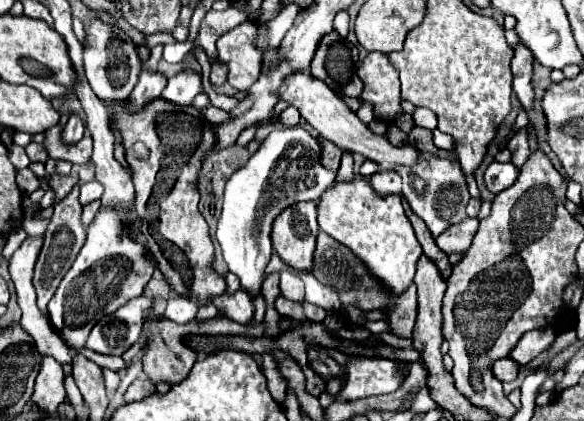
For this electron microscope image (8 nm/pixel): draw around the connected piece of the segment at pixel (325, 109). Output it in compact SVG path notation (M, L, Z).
M297 73L295 77L287 77L287 85L283 85L283 101L289 101L301 111L301 117L313 125L319 135L327 141L333 141L341 151L361 153L365 159L371 159L379 165L379 169L395 169L397 165L415 165L421 159L421 153L413 145L395 147L383 135L375 135L359 117L333 93L329 85L319 79L311 79L309 73Z

